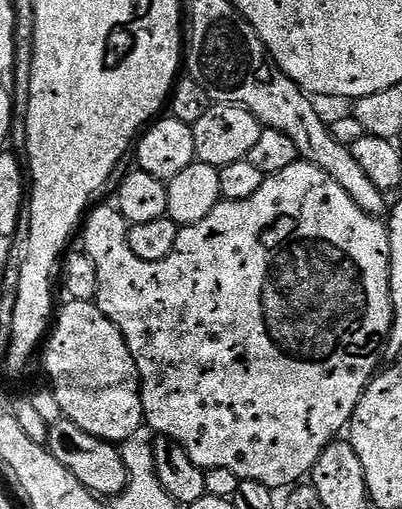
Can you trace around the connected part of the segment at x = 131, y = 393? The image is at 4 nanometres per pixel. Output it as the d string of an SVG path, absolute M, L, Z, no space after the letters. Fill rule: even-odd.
M66 301L66 306L60 307L59 313L55 318L55 325L52 327L51 333L47 338L45 350L45 370L49 373L52 392L59 400L64 417L68 421L74 422L79 428L83 428L83 432L87 432L96 438L102 438L105 442L120 444L127 440L127 436L131 436L139 429L145 421L145 413L143 412L143 404L141 403L141 377L137 371L135 360L131 356L131 352L127 348L127 344L123 340L123 336L119 332L119 328L115 328L115 324L111 324L111 320L107 320L107 316L103 316L103 312L99 309L96 302L75 302Z

